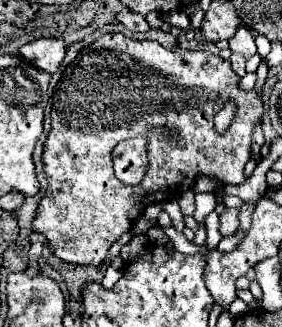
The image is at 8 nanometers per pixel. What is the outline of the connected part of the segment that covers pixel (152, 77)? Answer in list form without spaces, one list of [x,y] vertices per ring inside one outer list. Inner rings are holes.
[[[106,34],[102,38],[98,38],[94,44],[86,46],[64,70],[60,82],[56,84],[54,88],[54,96],[52,96],[52,130],[44,142],[44,164],[46,164],[46,176],[48,176],[48,192],[46,196],[40,200],[38,204],[38,216],[34,220],[34,232],[38,230],[40,234],[44,234],[50,242],[50,248],[52,252],[64,260],[64,262],[72,262],[72,264],[102,264],[108,256],[108,250],[110,246],[124,234],[130,230],[130,222],[136,220],[136,214],[138,210],[142,212],[144,210],[144,204],[150,204],[150,202],[166,202],[168,198],[174,198],[174,196],[180,196],[184,190],[192,188],[196,178],[202,176],[202,174],[212,174],[216,178],[220,178],[224,184],[239,185],[244,183],[246,179],[244,176],[245,164],[250,160],[250,142],[252,142],[252,130],[256,124],[262,124],[262,116],[264,116],[264,102],[262,102],[262,94],[256,92],[256,90],[242,90],[240,86],[240,76],[230,68],[230,60],[224,60],[220,56],[214,56],[214,54],[208,54],[208,52],[190,52],[190,50],[168,50],[164,48],[162,44],[158,42],[150,42],[150,40],[144,40],[144,42],[138,42],[138,40],[132,40],[132,38],[126,38],[122,34]],[[226,100],[234,100],[238,104],[238,112],[234,114],[234,120],[232,120],[232,126],[228,128],[226,134],[218,134],[214,132],[214,116],[216,112],[220,112],[222,104]],[[158,128],[170,128],[172,130],[172,136],[174,140],[166,138],[162,134],[162,130]],[[128,136],[146,136],[148,138],[148,144],[150,144],[150,168],[144,176],[144,180],[138,184],[138,186],[124,186],[116,176],[114,176],[114,168],[110,164],[110,152],[112,152],[112,142],[118,142],[120,138],[128,138]]]

